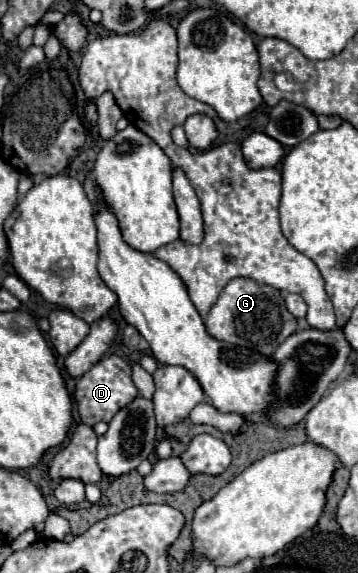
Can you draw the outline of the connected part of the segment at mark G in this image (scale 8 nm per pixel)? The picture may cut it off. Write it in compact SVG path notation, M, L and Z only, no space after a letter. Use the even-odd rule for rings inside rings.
M246 277L232 279L224 287L204 323L214 339L248 347L266 357L272 355L272 351L276 351L276 347L296 331L296 319L286 309L284 295L270 285L258 285L254 279Z

